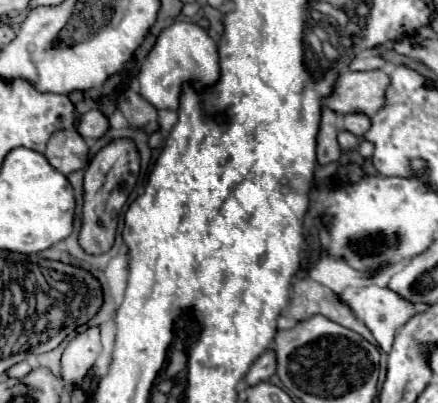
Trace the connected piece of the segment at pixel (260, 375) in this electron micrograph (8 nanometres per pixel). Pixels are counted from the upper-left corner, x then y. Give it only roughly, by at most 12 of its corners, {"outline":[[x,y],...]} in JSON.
{"outline":[[267,349],[245,375],[247,385],[267,381],[277,371],[277,355]]}

